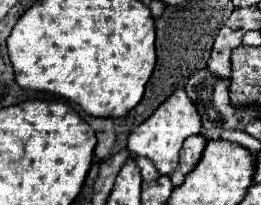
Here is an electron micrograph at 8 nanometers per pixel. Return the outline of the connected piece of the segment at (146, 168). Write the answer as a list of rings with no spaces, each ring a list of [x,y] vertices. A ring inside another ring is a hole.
[[[137,156],[137,158],[135,158],[135,162],[137,162],[137,166],[139,166],[139,170],[141,170],[141,176],[143,176],[143,180],[145,180],[145,182],[149,182],[149,180],[153,180],[153,178],[157,178],[157,176],[159,176],[159,174],[157,174],[157,168],[153,170],[153,164],[151,164],[147,158]]]

